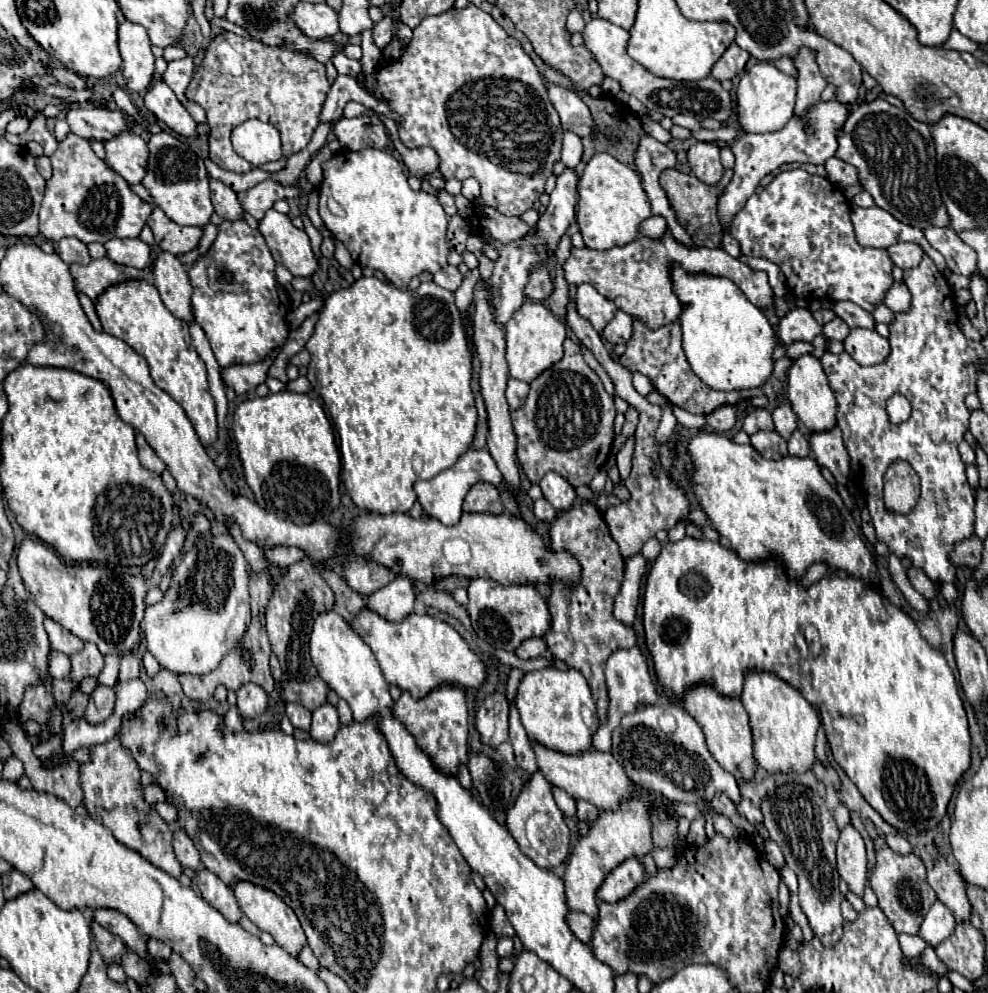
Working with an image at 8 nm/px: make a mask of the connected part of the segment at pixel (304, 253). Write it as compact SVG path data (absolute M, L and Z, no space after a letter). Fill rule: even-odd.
M268 209L258 221L258 231L276 263L288 267L294 277L310 277L318 269L306 231L294 227L288 215Z

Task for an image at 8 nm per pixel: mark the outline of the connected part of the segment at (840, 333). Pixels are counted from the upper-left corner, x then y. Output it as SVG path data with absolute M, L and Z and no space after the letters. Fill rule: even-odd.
M840 317L822 325L822 337L826 341L844 341L848 337L848 333L850 333L850 327Z

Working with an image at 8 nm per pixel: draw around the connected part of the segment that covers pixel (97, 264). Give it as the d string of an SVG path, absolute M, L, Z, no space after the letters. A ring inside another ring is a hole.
M102 257L92 259L88 265L70 265L70 271L74 275L78 291L86 293L90 299L96 299L116 283L124 283L128 279L146 279L152 267L134 269L126 265L116 265L110 259Z

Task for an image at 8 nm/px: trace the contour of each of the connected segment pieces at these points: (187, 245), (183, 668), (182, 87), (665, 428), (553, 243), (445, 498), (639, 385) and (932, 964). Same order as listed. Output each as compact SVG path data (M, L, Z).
M158 207L152 209L146 225L152 229L156 245L162 251L168 251L172 255L188 253L202 239L202 229L200 227L182 227L182 225L176 225Z
M216 535L212 537L212 545L228 555L228 575L232 577L228 597L222 607L210 609L198 598L192 597L188 587L172 587L166 591L164 599L156 605L146 607L146 615L142 621L142 631L148 641L148 651L158 659L158 663L180 675L180 673L192 673L192 675L204 675L214 671L222 657L238 645L238 641L244 637L248 623L250 623L250 595L248 595L248 563L232 539L232 535Z
M184 57L180 61L172 61L168 63L166 73L162 75L162 79L166 81L166 85L174 91L174 95L178 97L178 101L184 105L186 103L186 87L190 83L194 75L194 61L192 57Z
M666 403L664 407L662 407L662 421L660 421L660 427L658 427L658 433L656 433L656 441L658 443L662 443L662 441L666 441L666 437L670 437L672 433L674 433L674 427L676 427L676 417L674 417L674 413L672 413L672 407L670 407L670 403Z
M566 169L558 181L556 181L556 189L550 193L550 203L548 207L544 209L544 213L540 213L540 219L536 221L536 225L532 227L532 233L528 233L526 237L518 239L518 241L510 241L508 245L500 243L500 241L494 241L494 239L488 239L492 247L498 249L500 257L494 261L496 267L492 271L492 277L490 277L490 291L492 291L492 305L494 305L494 311L496 311L496 319L500 319L500 323L504 325L514 311L518 311L526 299L524 295L524 287L528 283L528 275L530 271L548 261L548 257L552 257L552 253L556 251L558 247L558 241L560 237L566 233L566 229L574 223L576 215L574 215L574 209L576 209L576 187L578 187L578 179L576 179L576 173L572 169Z
M470 449L470 451L466 451L464 455L460 455L458 461L456 461L452 467L444 469L444 471L438 473L436 477L432 477L432 479L428 479L428 481L416 481L416 483L414 483L414 491L416 491L418 501L420 501L420 505L422 505L422 509L424 509L424 513L426 513L428 517L434 517L434 519L438 519L438 521L444 523L444 525L456 525L456 523L460 521L462 503L464 503L464 497L466 497L468 489L470 489L474 483L484 481L492 483L500 493L500 491L502 491L502 489L500 489L501 480L502 473L500 473L496 461L490 457L490 453L488 453L486 449L484 449L484 451L474 451L474 449Z
M634 373L634 389L640 393L640 395L650 395L654 391L650 379L642 373Z
M926 947L924 951L922 951L922 961L924 961L924 965L926 967L930 967L930 969L934 969L938 975L944 975L946 971L948 971L948 967L944 967L944 963L936 957L936 953L934 953L934 949L932 947Z

